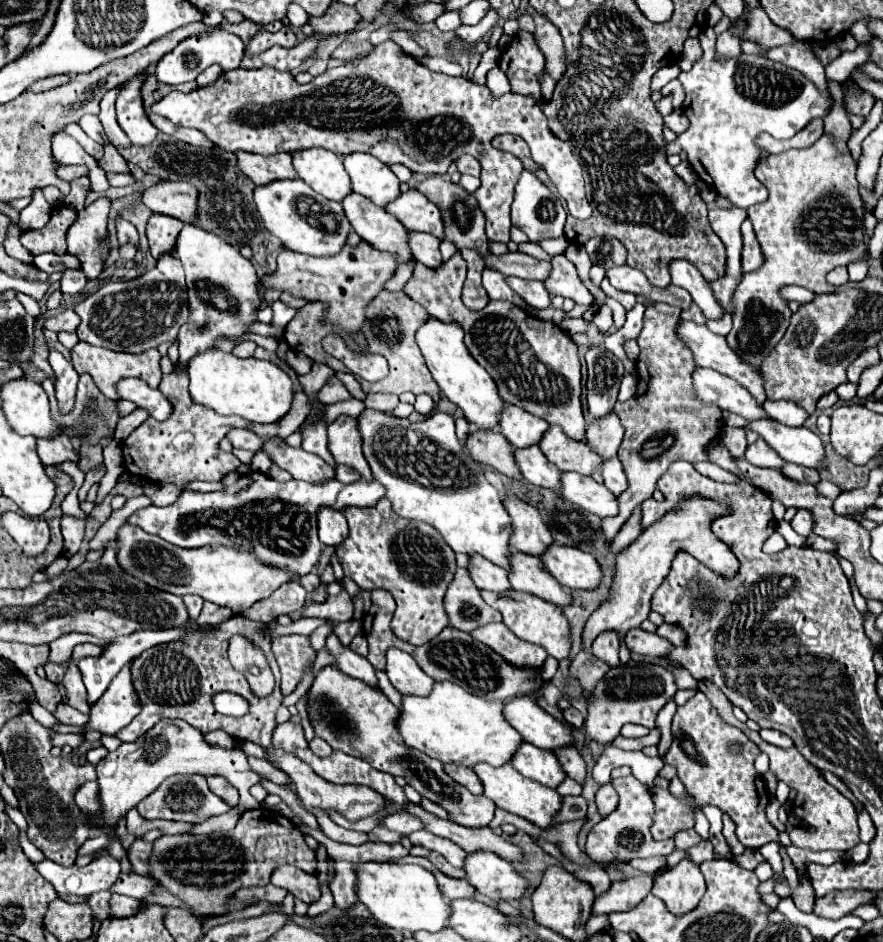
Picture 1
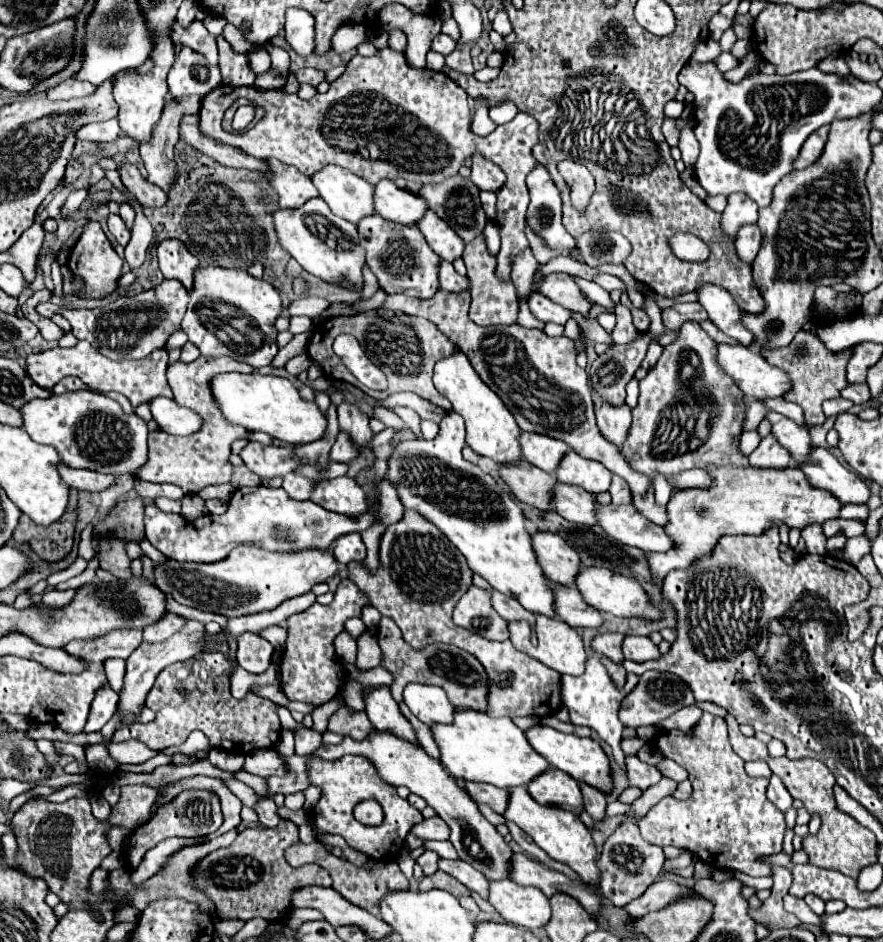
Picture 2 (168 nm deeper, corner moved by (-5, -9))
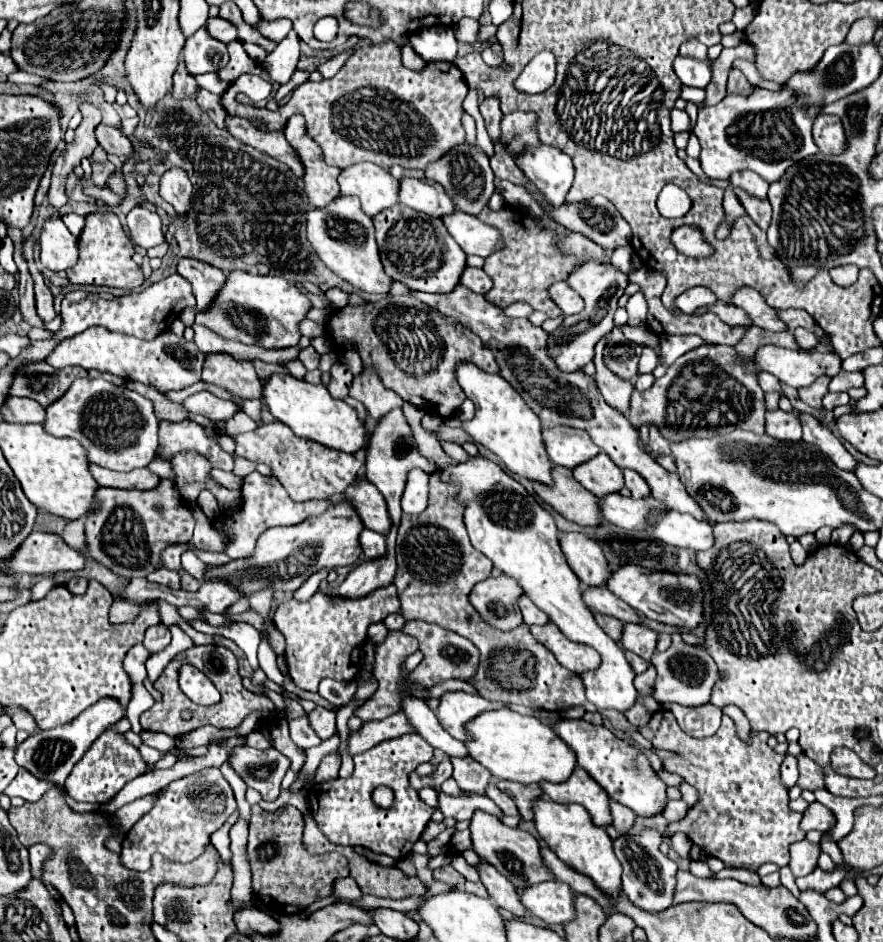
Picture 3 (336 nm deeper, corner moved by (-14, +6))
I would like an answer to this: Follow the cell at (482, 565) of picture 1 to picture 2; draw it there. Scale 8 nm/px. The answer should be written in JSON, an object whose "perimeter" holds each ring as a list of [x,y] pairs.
{"perimeter":[[[491,591],[491,599],[493,599],[493,607],[499,615],[503,615],[503,619],[507,621],[527,621],[531,627],[535,623],[535,615],[529,613],[527,609],[523,609],[513,597],[507,597],[499,591]]]}

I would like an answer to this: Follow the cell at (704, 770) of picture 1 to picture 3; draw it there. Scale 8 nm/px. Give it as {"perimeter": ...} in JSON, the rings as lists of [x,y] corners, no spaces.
{"perimeter":[[[658,710],[652,714],[652,720],[648,726],[640,730],[644,738],[648,738],[654,748],[660,750],[674,750],[680,758],[664,760],[664,770],[680,774],[688,784],[692,784],[698,790],[698,802],[688,808],[686,816],[678,822],[670,822],[666,832],[674,836],[676,832],[684,832],[694,844],[702,846],[708,856],[720,858],[726,866],[746,866],[748,870],[756,870],[760,864],[774,862],[778,866],[786,866],[790,860],[788,846],[796,840],[804,838],[804,832],[800,830],[802,814],[796,814],[788,808],[788,790],[780,782],[780,764],[784,760],[782,754],[768,748],[766,740],[770,738],[768,732],[750,732],[750,742],[744,742],[738,736],[736,724],[730,716],[722,716],[722,726],[718,732],[710,738],[690,738],[674,720],[672,712]]]}

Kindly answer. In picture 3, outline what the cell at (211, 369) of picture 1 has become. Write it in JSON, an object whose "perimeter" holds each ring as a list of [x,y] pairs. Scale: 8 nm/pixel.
{"perimeter":[[[272,374],[262,384],[262,400],[276,420],[284,422],[296,436],[320,442],[328,448],[354,454],[366,446],[366,428],[358,420],[356,410],[352,410],[344,400],[330,396],[326,386],[314,386],[292,374]]]}

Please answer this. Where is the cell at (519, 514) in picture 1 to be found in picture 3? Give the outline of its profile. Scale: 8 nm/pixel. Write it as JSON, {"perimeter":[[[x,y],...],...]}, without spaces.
{"perimeter":[[[564,532],[560,536],[560,546],[568,560],[568,566],[582,584],[602,586],[606,582],[610,568],[596,540],[588,538],[582,532]]]}

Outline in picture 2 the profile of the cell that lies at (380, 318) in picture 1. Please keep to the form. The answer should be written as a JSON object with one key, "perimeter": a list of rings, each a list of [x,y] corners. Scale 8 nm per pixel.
{"perimeter":[[[377,311],[359,313],[355,317],[335,317],[335,319],[321,321],[311,333],[311,341],[309,341],[309,347],[307,347],[309,357],[321,365],[327,379],[345,381],[345,383],[351,383],[351,385],[355,385],[363,391],[363,385],[353,379],[351,371],[341,363],[341,359],[331,349],[335,337],[339,333],[353,335],[359,341],[359,345],[363,347],[365,355],[385,373],[385,377],[389,381],[389,387],[385,391],[369,391],[371,397],[387,399],[393,393],[411,391],[411,393],[417,393],[421,399],[427,399],[433,405],[437,405],[445,411],[451,409],[449,399],[445,399],[443,395],[437,393],[437,389],[433,387],[431,377],[433,377],[435,363],[443,357],[453,355],[457,351],[457,347],[433,323],[429,323],[425,319],[409,317],[409,315],[381,315]]]}

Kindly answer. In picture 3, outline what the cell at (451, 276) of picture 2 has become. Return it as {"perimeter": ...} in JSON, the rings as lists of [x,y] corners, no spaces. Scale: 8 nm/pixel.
{"perimeter":[[[466,266],[462,276],[460,276],[460,284],[464,284],[466,288],[478,292],[478,294],[484,294],[492,288],[492,280],[490,276],[482,270],[482,268],[474,268],[474,266]]]}

